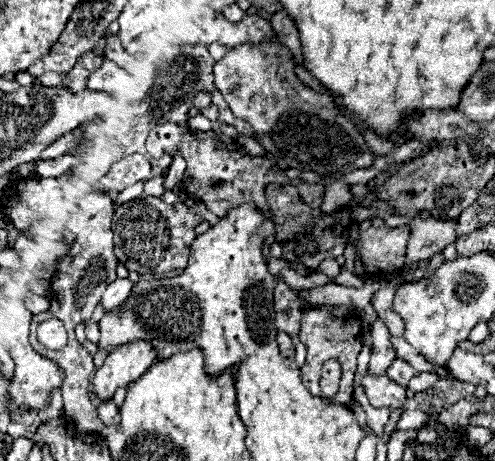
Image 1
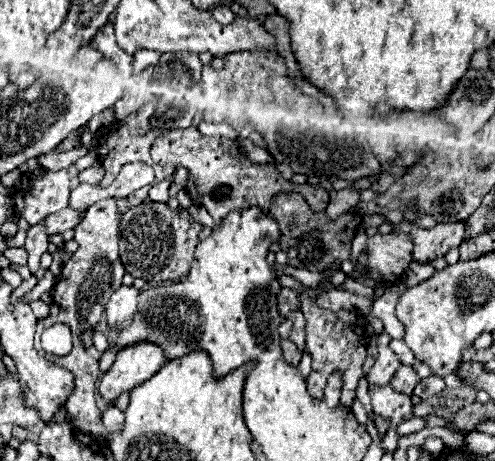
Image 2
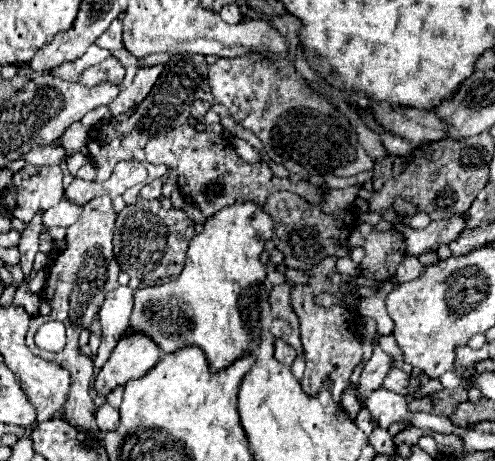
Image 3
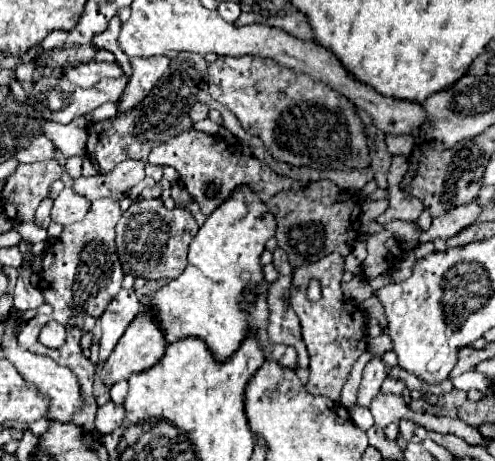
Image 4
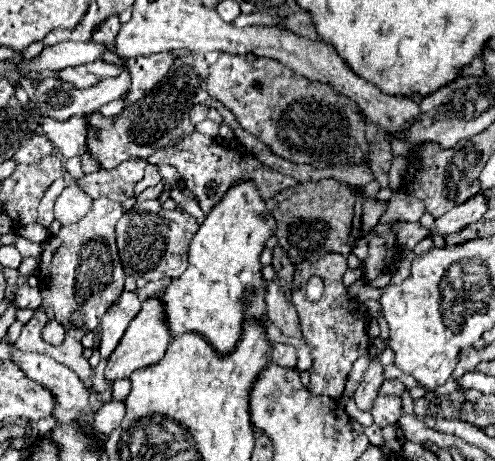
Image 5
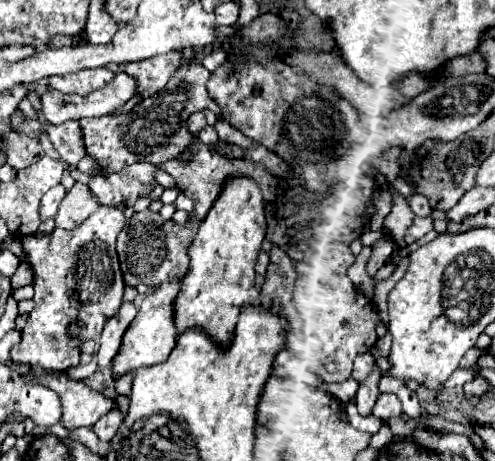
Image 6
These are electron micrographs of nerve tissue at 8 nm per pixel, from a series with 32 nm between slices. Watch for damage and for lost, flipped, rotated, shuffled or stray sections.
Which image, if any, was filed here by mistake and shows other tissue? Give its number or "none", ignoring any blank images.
none

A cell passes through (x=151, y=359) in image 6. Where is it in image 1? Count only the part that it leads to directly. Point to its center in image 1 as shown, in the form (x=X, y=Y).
(x=128, y=364)

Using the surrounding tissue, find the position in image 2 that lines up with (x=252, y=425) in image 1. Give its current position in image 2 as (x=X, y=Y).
(x=256, y=431)

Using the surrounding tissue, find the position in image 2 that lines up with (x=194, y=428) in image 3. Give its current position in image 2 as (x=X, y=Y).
(x=201, y=429)

